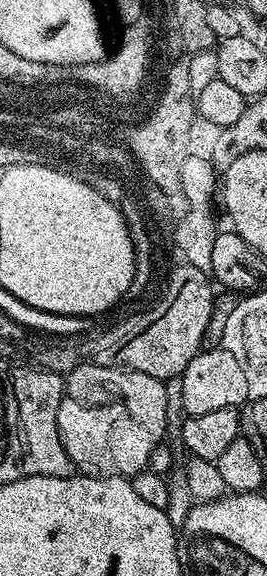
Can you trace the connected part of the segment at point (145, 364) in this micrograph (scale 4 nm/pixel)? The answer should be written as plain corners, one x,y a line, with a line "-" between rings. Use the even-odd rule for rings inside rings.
181,262
168,279
164,307
152,307
124,319
93,345
94,362
100,367
118,367
146,373
161,381
175,380
201,351
200,342
211,319
213,280
208,271

